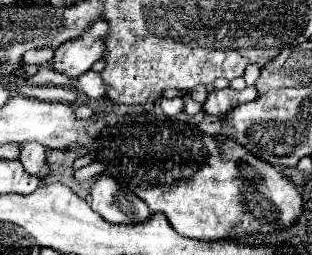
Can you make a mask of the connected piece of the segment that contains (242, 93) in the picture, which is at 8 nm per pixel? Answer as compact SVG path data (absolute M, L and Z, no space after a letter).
M246 86L244 90L234 90L234 88L212 90L212 92L208 92L208 98L202 104L202 108L204 108L206 114L212 114L212 116L220 118L228 110L232 110L234 106L244 104L244 102L252 102L254 98L258 98L254 86Z

